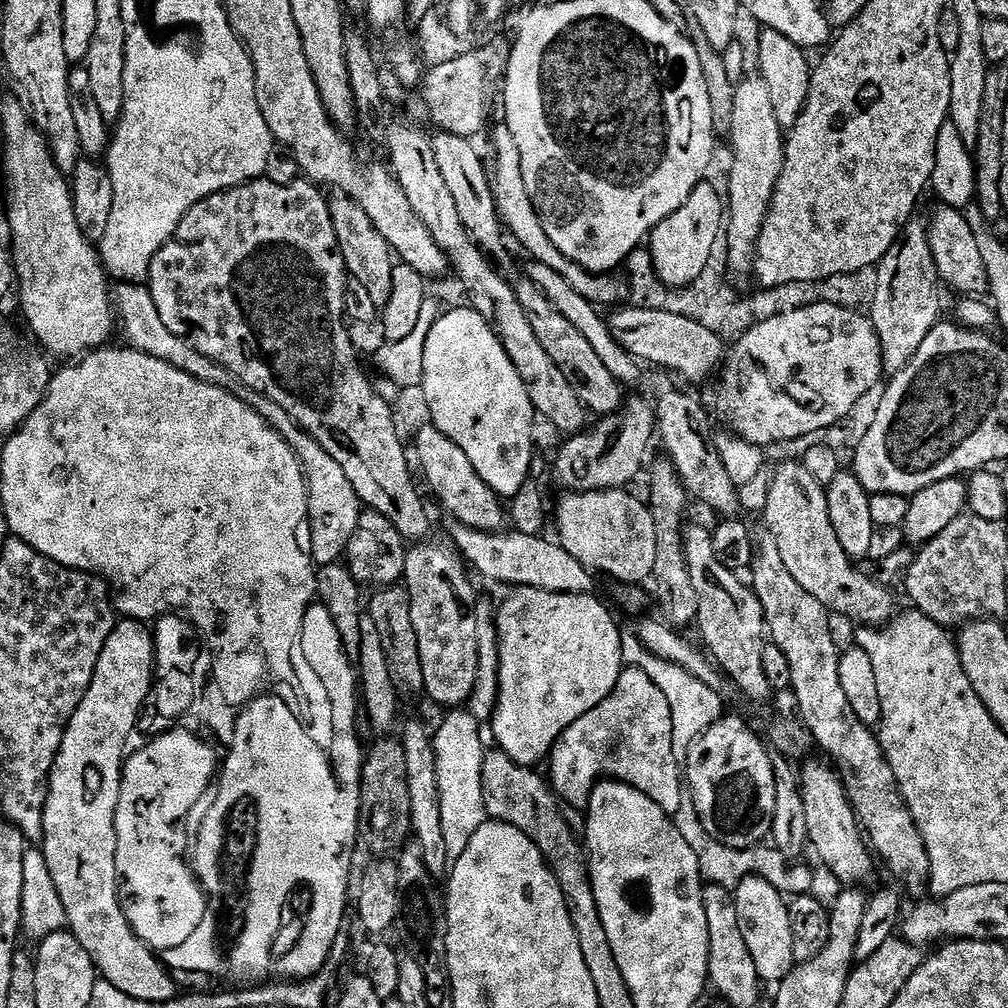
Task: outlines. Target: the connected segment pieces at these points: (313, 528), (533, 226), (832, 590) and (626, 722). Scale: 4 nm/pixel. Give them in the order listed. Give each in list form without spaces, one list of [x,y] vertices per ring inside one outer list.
[[[117,283],[114,288],[114,307],[122,321],[122,332],[124,328],[125,334],[128,335],[127,343],[136,351],[150,354],[162,362],[170,362],[170,366],[190,374],[196,380],[234,394],[238,402],[250,406],[250,410],[266,418],[270,427],[291,446],[308,483],[308,527],[312,537],[312,559],[320,566],[337,563],[345,555],[362,513],[358,494],[354,486],[350,486],[350,478],[342,474],[342,466],[338,466],[338,462],[334,462],[334,458],[330,458],[330,454],[326,454],[326,450],[318,446],[318,442],[311,434],[301,430],[298,422],[294,422],[294,418],[290,418],[290,414],[286,414],[286,410],[282,410],[278,402],[270,402],[266,394],[250,390],[250,386],[246,386],[237,376],[230,374],[230,370],[218,366],[218,362],[206,358],[206,354],[197,352],[196,347],[178,334],[174,334],[174,330],[166,330],[162,317],[158,315],[158,306],[154,306],[154,298],[143,283]]]
[[[500,122],[492,132],[492,148],[496,151],[496,161],[490,164],[490,179],[492,181],[492,194],[496,199],[496,209],[500,211],[501,221],[509,233],[516,235],[516,240],[539,263],[550,266],[550,270],[558,270],[566,282],[577,286],[596,284],[602,280],[601,273],[587,272],[574,262],[570,262],[546,238],[546,230],[542,230],[542,222],[530,202],[530,194],[526,194],[526,186],[522,178],[522,162],[518,154],[518,146],[514,146],[514,134],[510,134],[508,125]]]
[[[788,460],[771,473],[769,497],[762,513],[768,527],[770,543],[778,546],[786,570],[794,574],[794,582],[806,590],[829,613],[849,616],[860,626],[883,626],[893,619],[892,596],[876,580],[859,572],[849,560],[846,550],[836,540],[830,526],[830,506],[825,485],[818,482],[803,462]]]
[[[625,667],[612,694],[598,702],[598,706],[594,706],[590,714],[582,714],[578,722],[570,725],[556,739],[546,761],[550,787],[565,805],[573,804],[574,807],[583,809],[602,778],[618,780],[622,784],[634,786],[634,790],[642,790],[642,794],[658,802],[664,812],[675,814],[686,795],[686,784],[682,779],[681,761],[677,760],[674,754],[673,734],[674,722],[670,714],[670,702],[666,702],[666,694],[662,694],[662,690],[658,690],[658,686],[654,686],[654,682],[650,682],[650,677],[642,670]]]

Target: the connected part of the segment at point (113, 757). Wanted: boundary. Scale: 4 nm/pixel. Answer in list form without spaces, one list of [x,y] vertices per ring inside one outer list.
[[[124,618],[117,621],[116,629],[110,634],[98,658],[94,678],[78,710],[70,718],[52,774],[48,778],[42,851],[46,866],[50,866],[50,878],[54,878],[54,886],[58,886],[58,894],[66,910],[67,927],[78,938],[78,942],[82,942],[86,954],[90,954],[97,973],[118,986],[122,994],[130,994],[130,998],[142,998],[142,1002],[158,1002],[163,1006],[165,997],[172,994],[172,984],[164,972],[153,964],[151,950],[136,936],[127,922],[126,914],[121,911],[115,870],[115,811],[118,809],[120,777],[126,759],[124,747],[127,746],[132,731],[138,728],[140,715],[136,713],[136,708],[141,697],[144,697],[148,686],[149,664],[153,662],[153,635],[146,628],[147,625],[139,620]]]

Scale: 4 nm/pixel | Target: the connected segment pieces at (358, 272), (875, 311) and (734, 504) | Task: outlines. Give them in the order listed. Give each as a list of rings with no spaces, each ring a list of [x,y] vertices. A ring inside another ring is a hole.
[[[336,194],[329,199],[328,209],[330,218],[334,222],[334,234],[338,234],[338,246],[342,250],[345,269],[353,280],[362,282],[362,286],[370,294],[377,310],[383,310],[392,293],[392,269],[394,267],[394,253],[392,248],[374,230],[374,222],[370,222],[370,214],[358,206],[348,196]]]
[[[913,218],[900,231],[900,236],[890,246],[890,250],[880,259],[875,270],[878,274],[878,286],[870,305],[870,319],[878,334],[880,353],[885,373],[889,377],[898,375],[918,354],[918,346],[926,339],[926,334],[935,324],[941,323],[940,290],[942,283],[935,269],[928,241],[927,219]]]
[[[664,392],[660,397],[655,397],[656,418],[658,421],[658,440],[664,443],[667,459],[671,460],[676,468],[676,473],[680,476],[680,481],[684,483],[684,490],[693,501],[701,500],[708,508],[713,508],[720,514],[728,514],[733,510],[739,509],[738,486],[730,482],[730,474],[726,474],[726,466],[722,466],[722,458],[718,454],[715,443],[708,440],[708,432],[704,429],[704,424],[700,419],[704,416],[704,408],[692,396],[687,396],[684,392]]]

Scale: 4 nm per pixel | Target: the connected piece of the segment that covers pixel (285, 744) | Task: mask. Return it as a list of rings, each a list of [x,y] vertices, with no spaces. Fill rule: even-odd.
[[[261,700],[253,704],[242,719],[242,730],[237,731],[236,750],[228,753],[227,762],[225,759],[224,768],[226,766],[227,770],[223,769],[219,775],[216,801],[209,806],[208,817],[204,820],[208,828],[202,829],[200,837],[195,838],[190,863],[215,907],[217,904],[228,915],[231,935],[237,936],[247,930],[242,942],[230,942],[232,956],[236,959],[237,978],[245,980],[242,981],[245,985],[255,986],[267,981],[273,970],[280,978],[305,980],[327,962],[334,940],[346,924],[344,911],[350,908],[348,879],[354,875],[351,855],[360,836],[360,799],[342,798],[327,754],[321,754],[320,749],[312,744],[280,700]],[[300,884],[312,891],[312,909],[307,909],[297,953],[288,956],[284,963],[274,964],[274,949],[278,944],[276,935],[279,932],[281,935],[286,924],[284,896],[288,895],[289,889],[299,889]]]

